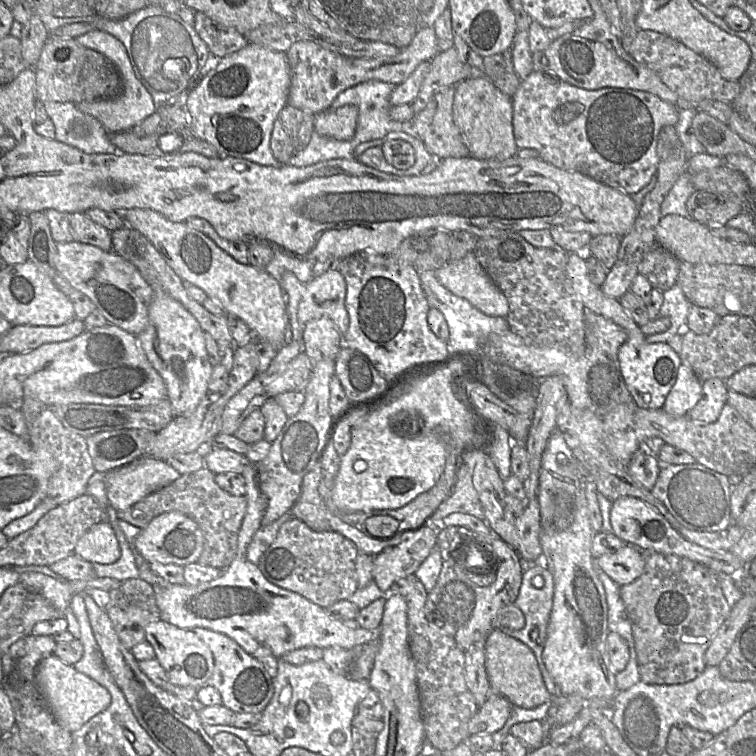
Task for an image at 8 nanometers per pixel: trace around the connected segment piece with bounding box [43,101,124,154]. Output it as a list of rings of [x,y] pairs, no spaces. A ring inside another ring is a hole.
[[[47,101],[43,105],[55,126],[55,140],[87,154],[124,153],[111,143],[101,122],[82,112],[76,104]]]

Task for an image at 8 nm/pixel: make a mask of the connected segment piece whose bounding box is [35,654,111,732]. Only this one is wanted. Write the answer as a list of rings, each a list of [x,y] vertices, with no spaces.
[[[53,654],[38,664],[35,683],[57,723],[70,732],[81,728],[111,703],[111,695],[105,687],[91,677],[77,671],[73,665],[64,663]]]

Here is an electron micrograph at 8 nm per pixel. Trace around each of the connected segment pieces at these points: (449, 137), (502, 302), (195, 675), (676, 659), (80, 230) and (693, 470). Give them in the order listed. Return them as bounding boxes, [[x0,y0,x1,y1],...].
[[412,86,470,159],[436,252,509,317],[145,619,214,688],[620,551,731,685],[69,213,112,252],[652,463,732,532]]

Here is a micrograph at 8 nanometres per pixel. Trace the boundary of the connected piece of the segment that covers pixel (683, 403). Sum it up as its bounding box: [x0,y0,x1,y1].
[662,363,701,417]

